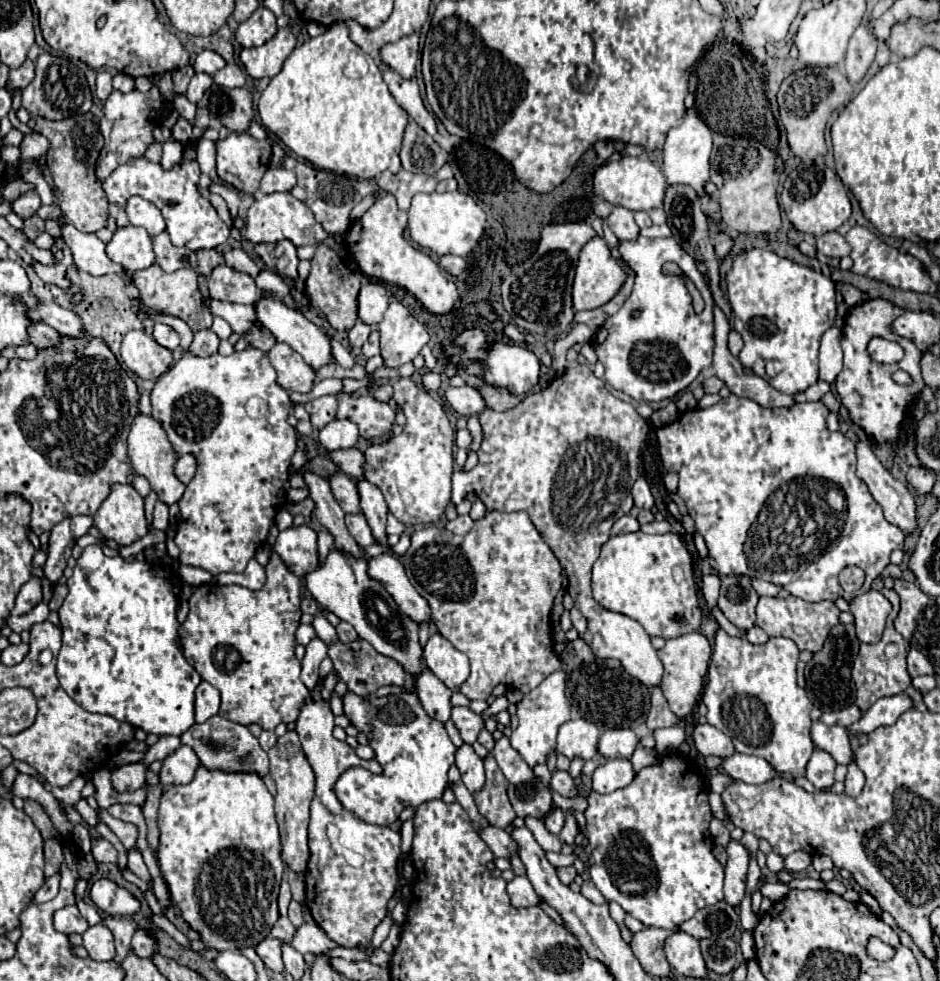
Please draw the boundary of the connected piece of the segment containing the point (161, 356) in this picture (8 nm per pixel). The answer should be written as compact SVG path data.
M132 330L124 336L122 358L136 376L146 380L158 380L172 364L172 352L144 330Z

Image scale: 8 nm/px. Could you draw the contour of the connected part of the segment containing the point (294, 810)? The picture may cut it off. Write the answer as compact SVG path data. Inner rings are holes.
M286 732L278 738L278 742L268 750L270 758L270 776L276 782L276 820L280 826L280 842L282 842L282 860L294 872L304 872L308 862L308 810L314 796L314 772L302 752L300 740L296 732Z

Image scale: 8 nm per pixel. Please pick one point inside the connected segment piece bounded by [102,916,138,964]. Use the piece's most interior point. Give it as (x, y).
(123, 929)

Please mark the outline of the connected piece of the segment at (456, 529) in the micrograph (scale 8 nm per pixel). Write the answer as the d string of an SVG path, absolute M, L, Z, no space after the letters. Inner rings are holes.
M458 516L456 520L446 524L446 528L450 532L454 532L454 534L466 534L466 532L470 532L472 526L474 526L474 520L470 516Z

